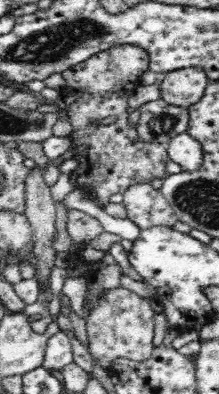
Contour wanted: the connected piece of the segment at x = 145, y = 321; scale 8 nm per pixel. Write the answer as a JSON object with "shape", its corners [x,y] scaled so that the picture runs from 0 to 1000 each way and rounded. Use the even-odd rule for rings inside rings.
{"shape":[[[534,731],[498,736],[447,761],[429,784],[393,805],[393,845],[406,865],[406,893],[443,911],[470,934],[516,926],[534,909],[580,909],[612,921],[653,921],[680,914],[703,888],[699,838],[708,815],[703,789],[680,761],[626,751],[598,736]]]}

